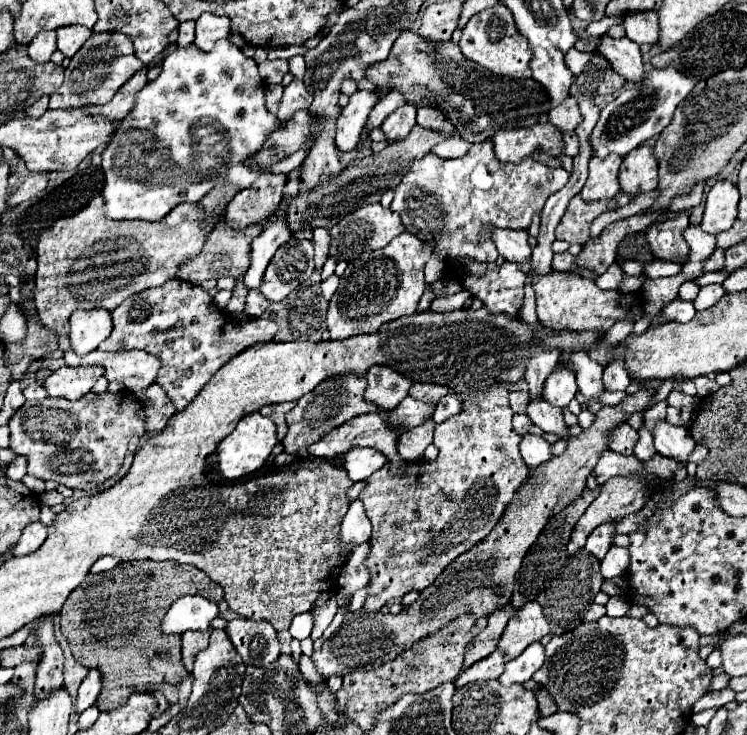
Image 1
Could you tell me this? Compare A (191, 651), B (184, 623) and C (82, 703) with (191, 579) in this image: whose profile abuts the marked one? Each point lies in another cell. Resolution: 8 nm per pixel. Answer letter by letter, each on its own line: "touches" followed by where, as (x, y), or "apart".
A: touches (181, 656)
B: touches (173, 603)
C: touches (101, 682)

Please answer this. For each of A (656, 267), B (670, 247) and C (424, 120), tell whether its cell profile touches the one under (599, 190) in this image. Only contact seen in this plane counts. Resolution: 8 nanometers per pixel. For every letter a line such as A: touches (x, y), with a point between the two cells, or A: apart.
A: apart
B: apart
C: apart

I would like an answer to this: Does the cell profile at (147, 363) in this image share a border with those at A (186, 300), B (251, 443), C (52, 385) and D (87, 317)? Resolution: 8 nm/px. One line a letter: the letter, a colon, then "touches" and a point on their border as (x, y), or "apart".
A: touches (141, 350)
B: apart
C: touches (88, 366)
D: touches (82, 355)

